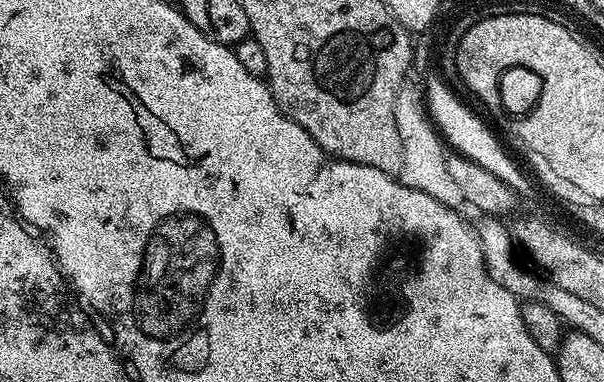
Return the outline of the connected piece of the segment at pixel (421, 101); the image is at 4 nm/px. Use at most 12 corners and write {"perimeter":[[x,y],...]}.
{"perimeter":[[396,91],[400,183],[463,209],[425,93]]}

